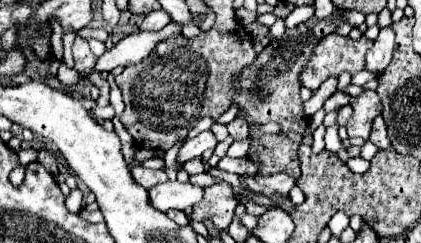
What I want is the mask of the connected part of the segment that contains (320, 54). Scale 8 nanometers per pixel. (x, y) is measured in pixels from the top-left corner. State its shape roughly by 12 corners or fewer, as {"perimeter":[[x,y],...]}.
{"perimeter":[[328,34],[312,50],[300,84],[362,70],[372,40]]}

